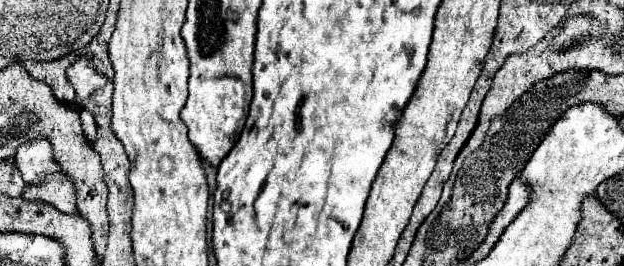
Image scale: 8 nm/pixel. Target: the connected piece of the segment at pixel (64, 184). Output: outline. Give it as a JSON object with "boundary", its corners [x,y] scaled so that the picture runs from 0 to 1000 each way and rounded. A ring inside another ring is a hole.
{"boundary":[[[103,650],[77,658],[74,680],[64,695],[42,695],[35,733],[42,733],[42,748],[67,748],[67,756],[87,771],[99,801],[125,808],[119,680],[112,665],[106,665]]]}

